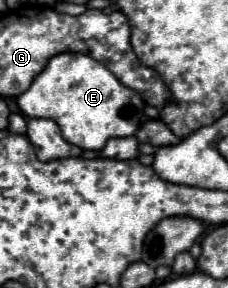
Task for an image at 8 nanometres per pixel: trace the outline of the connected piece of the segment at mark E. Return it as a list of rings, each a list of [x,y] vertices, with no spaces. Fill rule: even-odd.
[[[83,53],[55,55],[31,87],[19,95],[17,105],[27,117],[53,119],[71,145],[91,151],[101,151],[107,139],[135,135],[145,107],[137,91],[125,87],[103,63]]]

